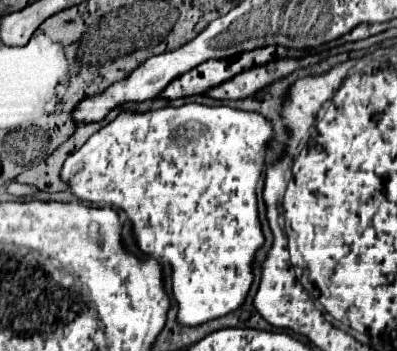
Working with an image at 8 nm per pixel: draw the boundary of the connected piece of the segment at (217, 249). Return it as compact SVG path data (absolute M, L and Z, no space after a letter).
M185 103L181 107L161 107L155 111L129 111L129 109L121 109L119 115L107 123L103 129L99 129L97 133L93 133L93 137L89 137L89 141L73 155L69 155L69 159L65 161L63 169L61 169L61 181L67 183L69 191L73 197L77 199L85 199L85 201L93 201L93 203L111 203L111 205L119 205L129 221L133 223L133 235L137 241L137 247L155 259L166 259L171 264L171 287L173 287L173 297L177 301L177 323L183 327L197 327L201 323L219 319L223 315L229 315L233 311L237 311L245 299L247 293L251 289L253 283L253 259L255 253L263 245L263 229L261 229L261 221L259 221L259 213L257 213L257 183L261 179L261 171L265 169L265 161L267 161L267 149L269 143L273 141L273 123L269 123L262 115L255 111L241 111L241 109L231 109L227 105L203 105L203 103Z

